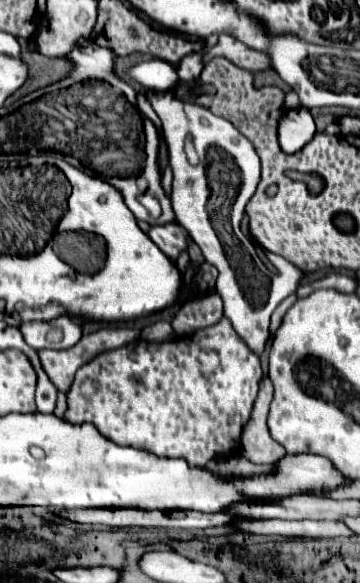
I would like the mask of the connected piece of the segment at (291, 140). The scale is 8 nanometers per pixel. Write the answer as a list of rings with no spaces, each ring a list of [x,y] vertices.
[[[307,108],[287,110],[279,122],[279,146],[285,154],[295,154],[313,138],[313,118]]]

